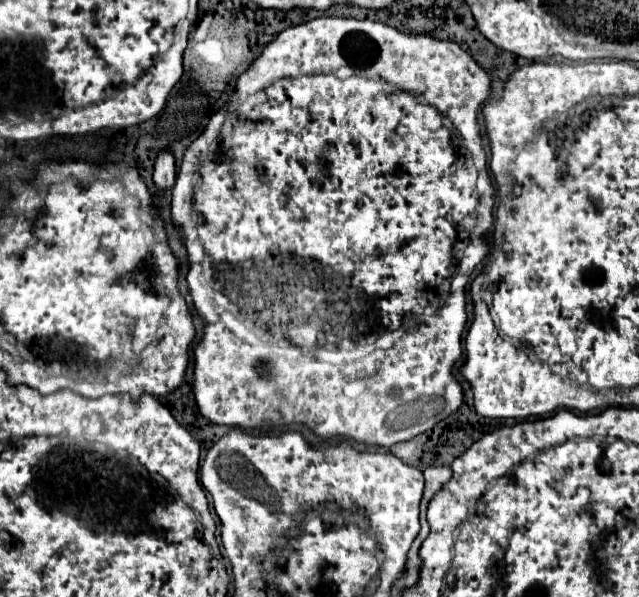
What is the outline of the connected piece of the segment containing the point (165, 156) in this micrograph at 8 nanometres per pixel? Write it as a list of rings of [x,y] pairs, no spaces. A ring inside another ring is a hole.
[[[162,150],[154,164],[154,184],[158,188],[172,188],[176,180],[176,162],[170,150]]]

